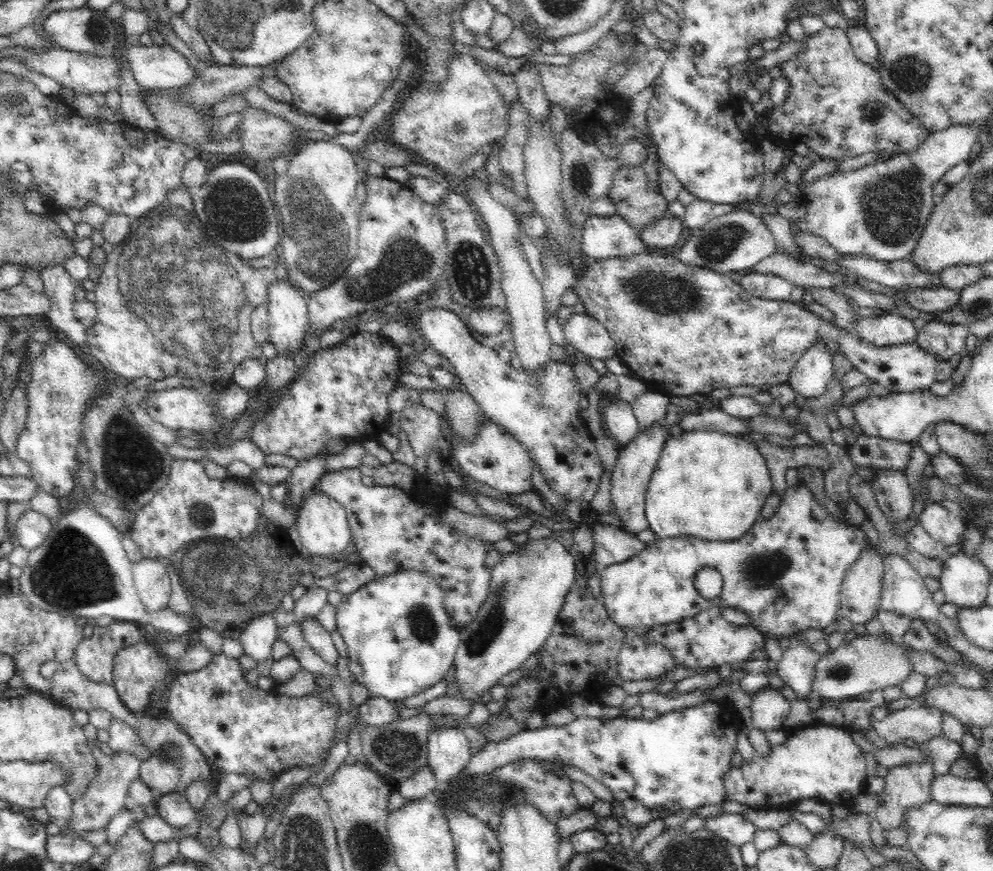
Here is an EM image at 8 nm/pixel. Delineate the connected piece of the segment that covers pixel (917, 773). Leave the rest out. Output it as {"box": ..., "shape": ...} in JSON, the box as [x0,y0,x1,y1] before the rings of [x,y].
{"box":[877,761,934,832],"shape":[[[932,761],[922,763],[906,763],[902,766],[890,767],[886,774],[886,788],[884,788],[884,803],[878,806],[877,822],[886,832],[894,828],[904,827],[906,814],[910,808],[918,808],[924,803],[934,802],[932,799],[932,782],[934,782]]]}

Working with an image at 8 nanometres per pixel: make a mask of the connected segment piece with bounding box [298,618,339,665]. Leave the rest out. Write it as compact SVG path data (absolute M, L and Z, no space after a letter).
M306 618L300 620L300 633L304 641L308 642L310 648L314 650L324 662L335 665L338 660L338 651L334 647L329 633L317 618Z

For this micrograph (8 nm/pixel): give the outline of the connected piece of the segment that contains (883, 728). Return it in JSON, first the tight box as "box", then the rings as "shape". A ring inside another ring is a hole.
{"box":[871,706,943,744],"shape":[[[935,706],[906,707],[889,711],[884,720],[871,722],[874,736],[879,735],[888,742],[920,744],[943,734],[943,710]]]}

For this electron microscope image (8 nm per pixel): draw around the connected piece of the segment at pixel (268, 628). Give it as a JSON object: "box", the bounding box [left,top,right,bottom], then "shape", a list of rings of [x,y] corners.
{"box":[239,613,278,662],"shape":[[[274,613],[254,617],[241,632],[239,642],[245,655],[256,661],[266,662],[272,657],[272,646],[278,640]]]}

